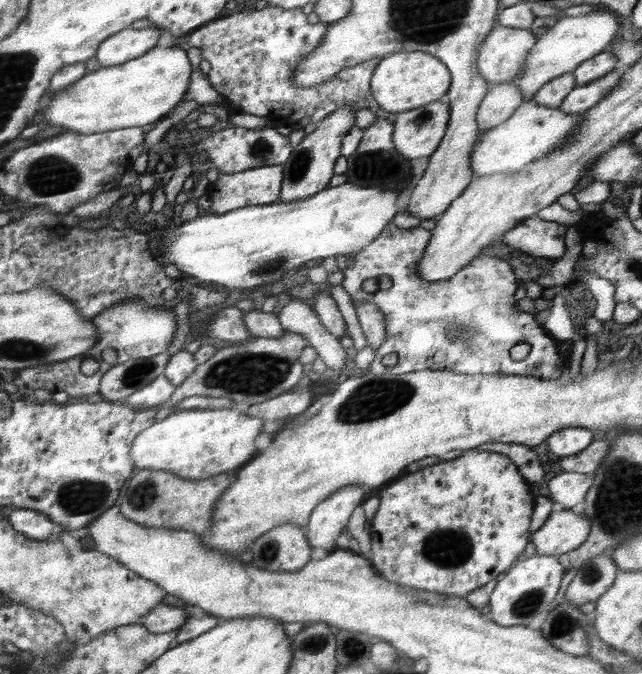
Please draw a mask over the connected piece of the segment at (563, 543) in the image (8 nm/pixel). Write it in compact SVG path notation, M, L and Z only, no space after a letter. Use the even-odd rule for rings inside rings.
M571 509L553 512L546 522L532 535L536 554L559 556L570 550L578 549L591 534L591 519L586 514L576 515Z

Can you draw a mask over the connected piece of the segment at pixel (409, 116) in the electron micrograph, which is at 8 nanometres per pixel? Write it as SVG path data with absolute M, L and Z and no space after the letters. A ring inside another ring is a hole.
M448 100L431 102L418 109L398 113L393 123L393 143L396 151L407 159L431 156L450 127Z

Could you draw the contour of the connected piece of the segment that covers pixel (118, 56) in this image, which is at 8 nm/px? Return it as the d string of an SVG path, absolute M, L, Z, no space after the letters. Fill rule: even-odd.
M135 26L128 27L108 37L108 40L100 47L96 58L104 66L126 64L154 49L158 36L160 36L160 29L156 27L142 30L138 30Z

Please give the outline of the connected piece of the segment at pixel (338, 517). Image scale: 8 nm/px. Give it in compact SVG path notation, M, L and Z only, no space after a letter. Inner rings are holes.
M352 484L339 489L316 506L309 523L305 526L313 550L334 550L336 538L347 528L348 518L352 516L354 508L364 503L362 499L367 492L368 488L364 484Z

